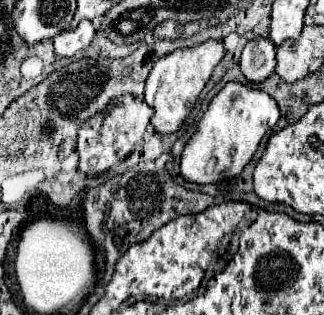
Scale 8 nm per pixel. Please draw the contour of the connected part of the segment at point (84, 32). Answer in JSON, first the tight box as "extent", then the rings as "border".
{"extent":[53,20,95,56],"border":[[[89,20],[81,22],[73,32],[61,32],[61,34],[57,34],[57,38],[53,38],[55,54],[57,56],[75,56],[77,52],[89,48],[93,38],[95,38],[93,24]]]}

